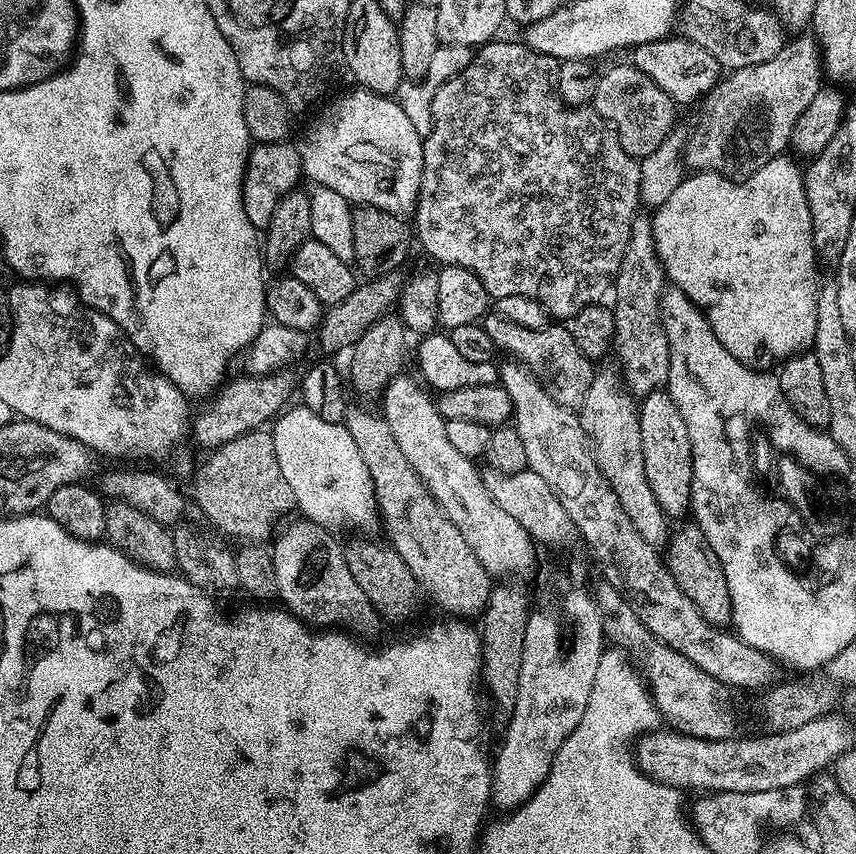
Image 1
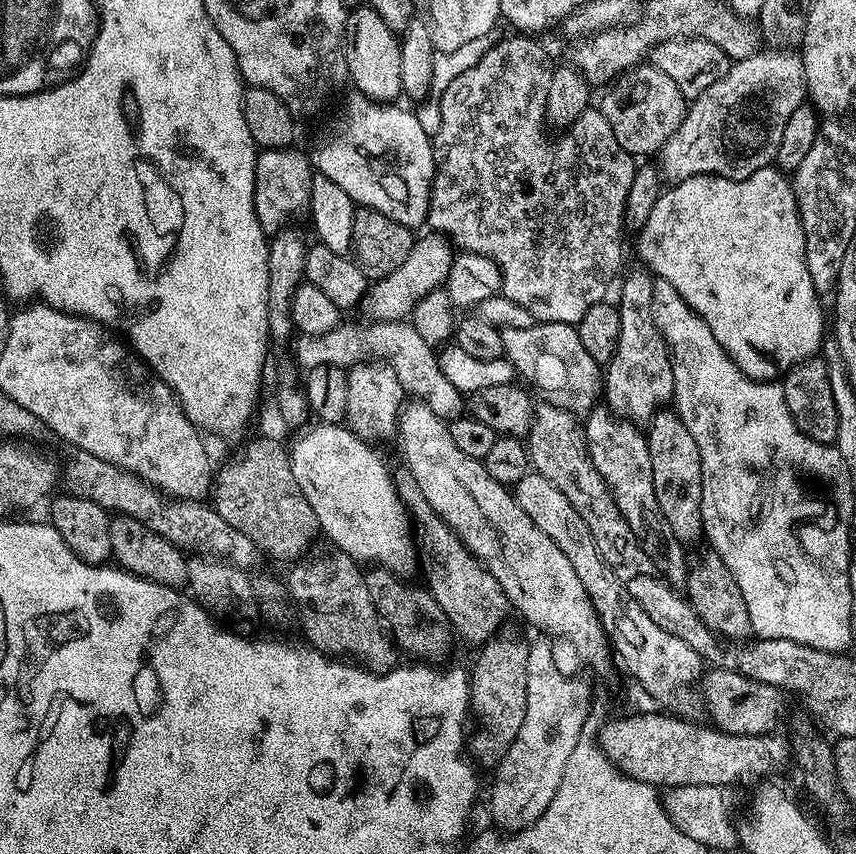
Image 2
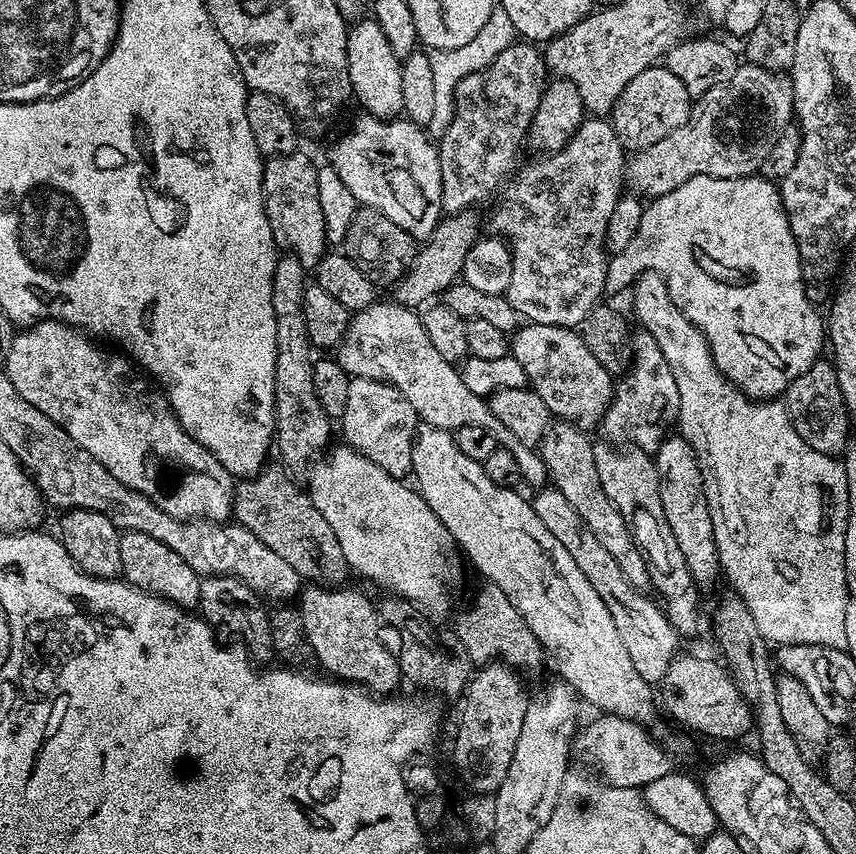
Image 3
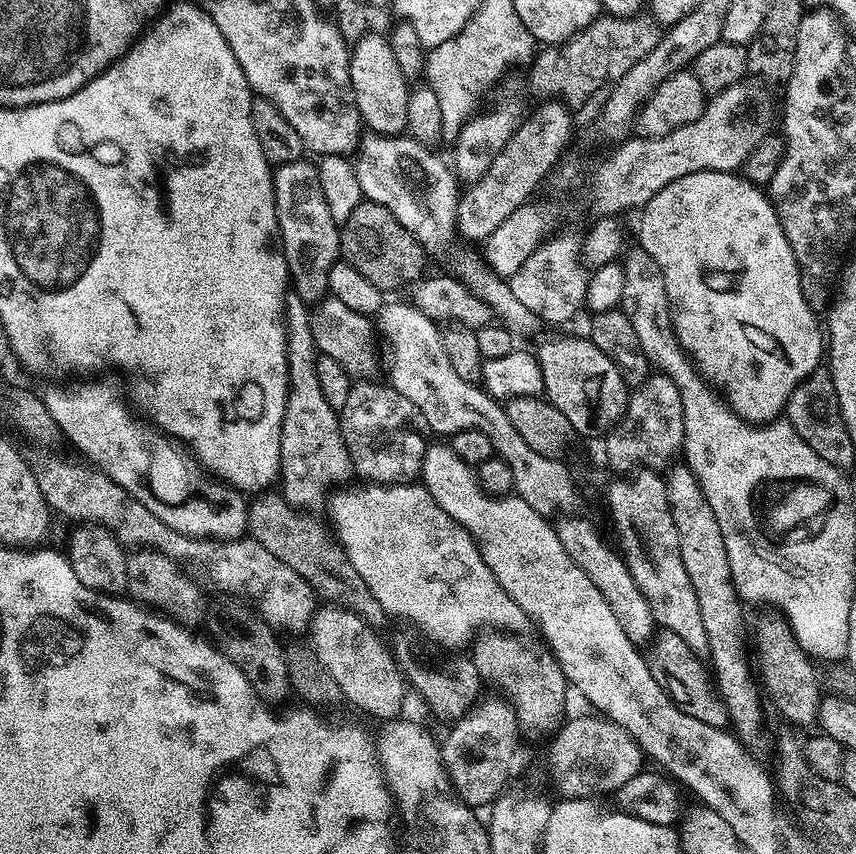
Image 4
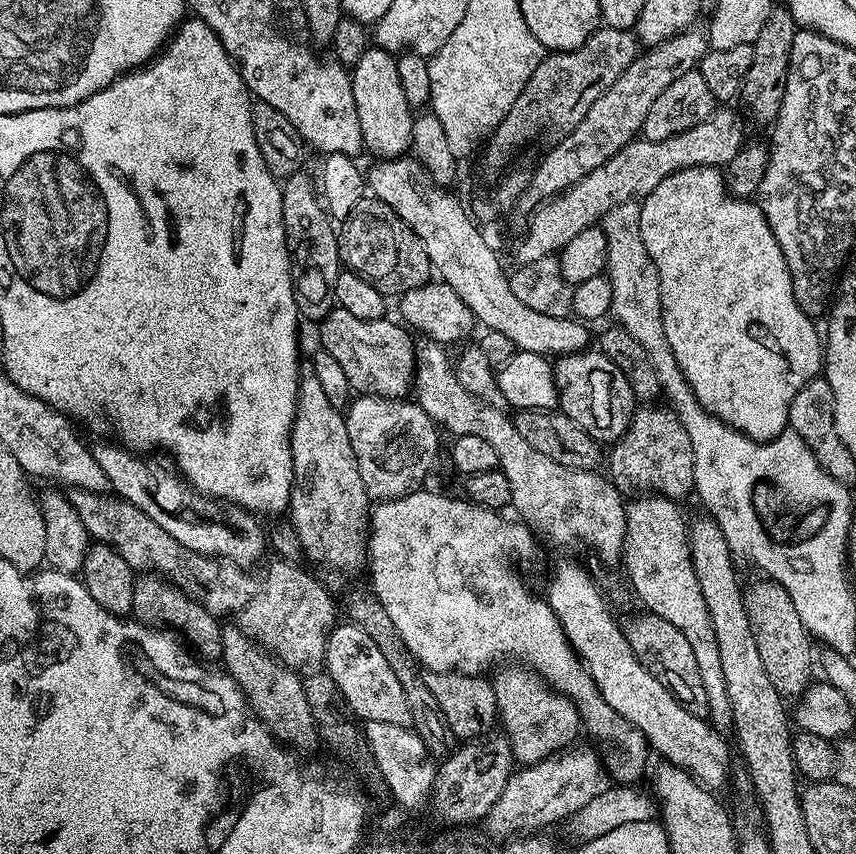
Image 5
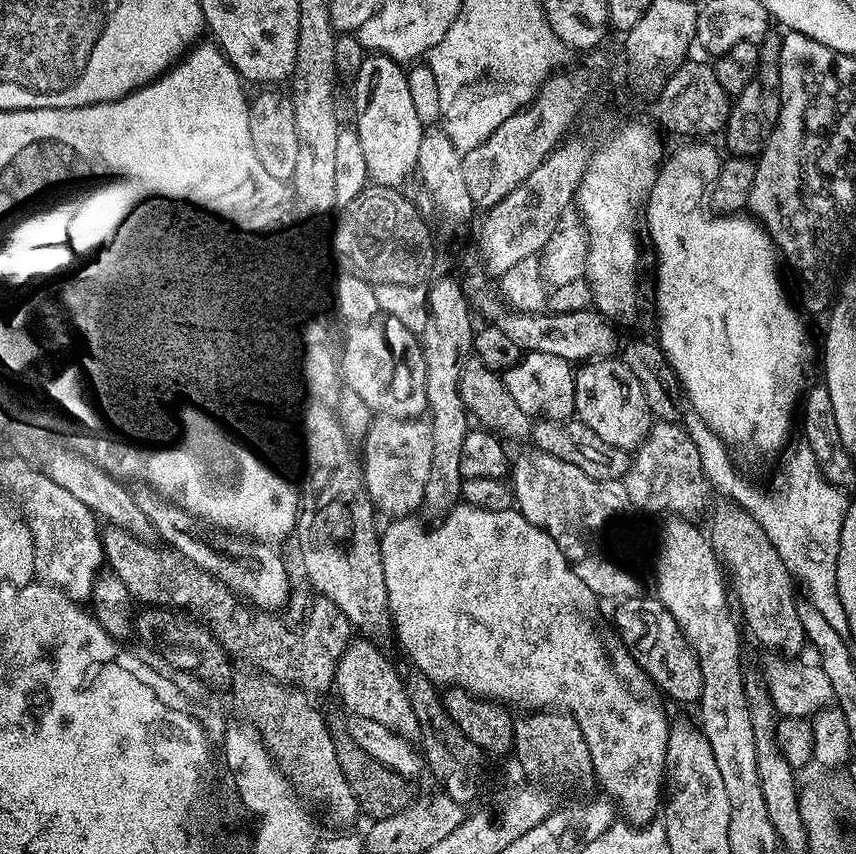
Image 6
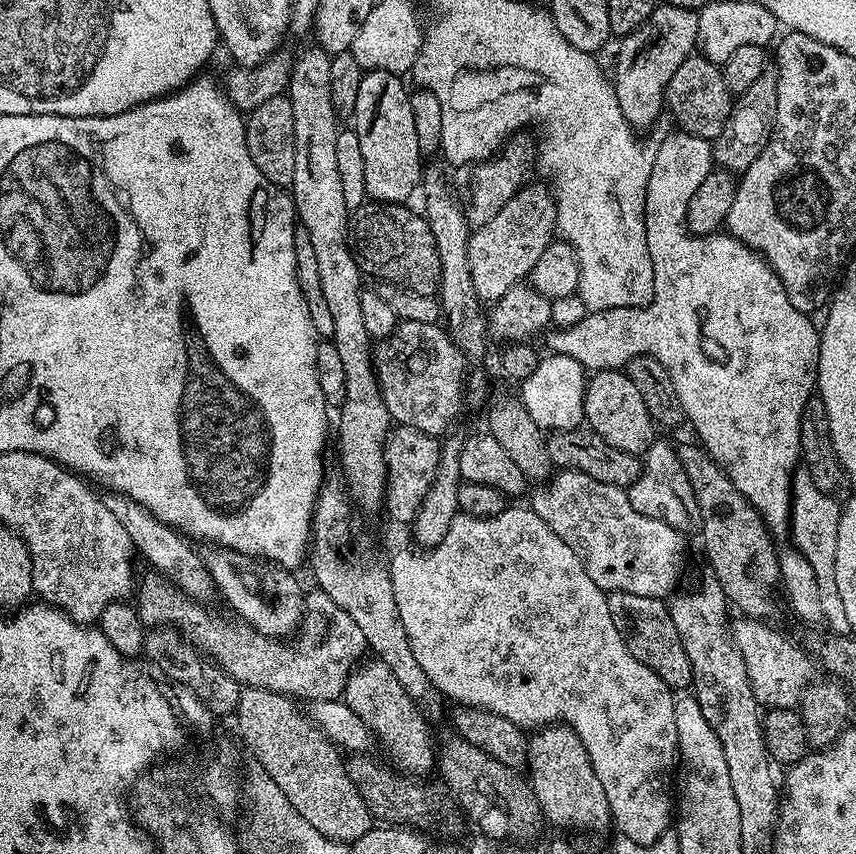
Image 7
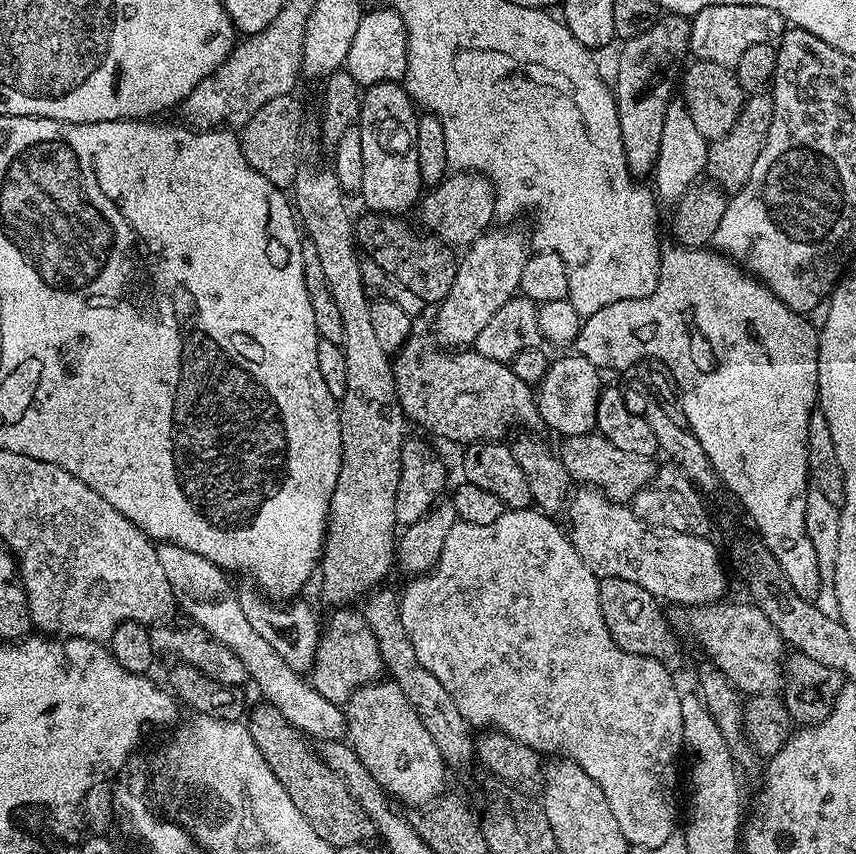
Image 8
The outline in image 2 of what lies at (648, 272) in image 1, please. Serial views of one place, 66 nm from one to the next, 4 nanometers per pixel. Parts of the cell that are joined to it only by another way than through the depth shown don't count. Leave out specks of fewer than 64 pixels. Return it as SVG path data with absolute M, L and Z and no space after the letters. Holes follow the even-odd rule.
M637 267L624 281L619 281L618 346L602 376L602 396L617 416L629 422L647 422L673 399L674 373L666 342L652 317L653 277L643 267Z

